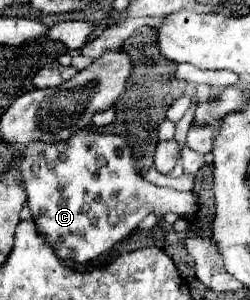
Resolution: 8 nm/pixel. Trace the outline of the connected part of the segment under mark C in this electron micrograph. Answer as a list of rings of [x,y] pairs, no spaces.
[[[83,128],[67,142],[29,144],[19,164],[33,220],[63,260],[89,262],[99,258],[129,236],[147,214],[173,212],[193,220],[199,210],[193,192],[159,188],[141,178],[121,136],[93,134]]]

